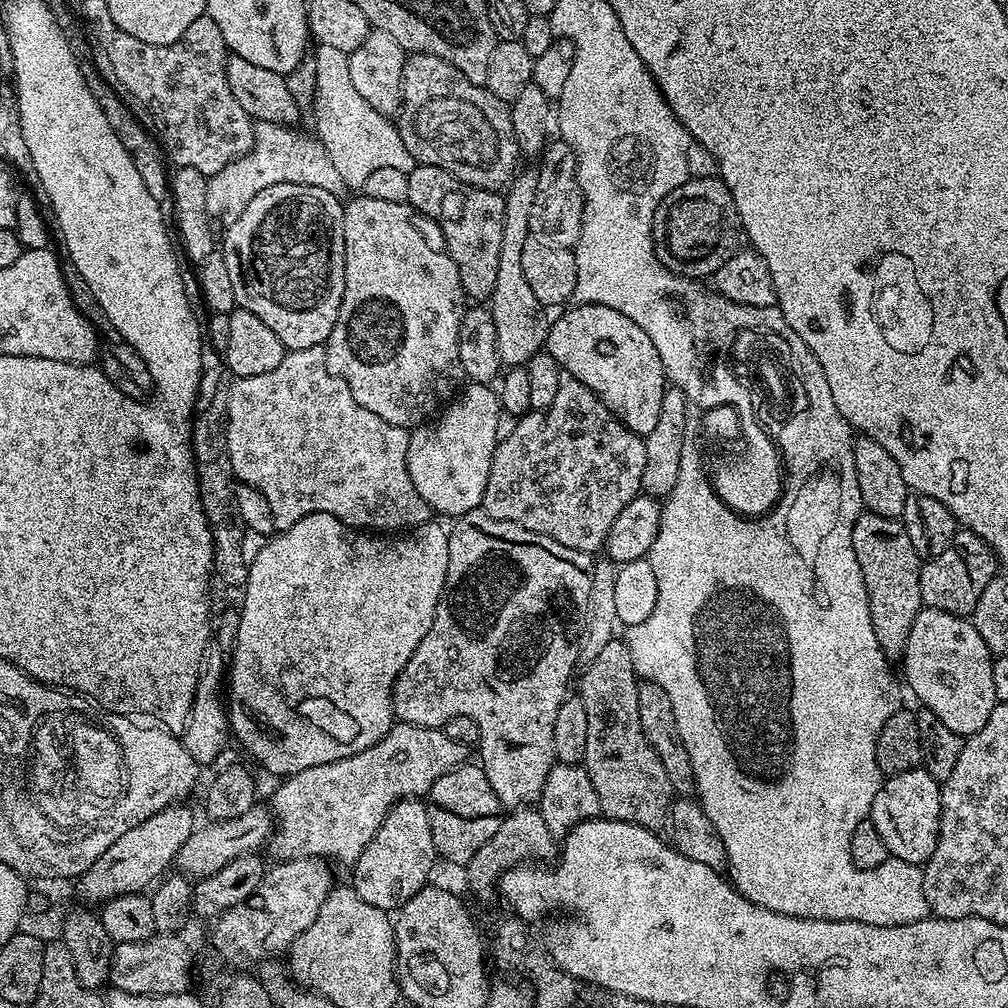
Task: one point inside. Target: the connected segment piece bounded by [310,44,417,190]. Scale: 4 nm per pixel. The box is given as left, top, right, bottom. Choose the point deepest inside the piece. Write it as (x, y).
(358, 139)

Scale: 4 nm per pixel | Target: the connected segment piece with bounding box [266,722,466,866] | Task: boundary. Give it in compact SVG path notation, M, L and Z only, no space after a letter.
M393 723L392 729L384 735L378 742L374 742L374 746L370 746L366 750L362 750L358 754L350 754L350 758L342 758L335 760L329 764L322 766L310 766L310 770L302 770L298 774L281 779L280 784L276 788L276 793L272 796L272 804L270 803L270 811L274 817L274 831L266 845L266 852L273 857L273 861L296 860L299 856L315 856L325 862L333 862L337 860L340 864L351 866L356 863L356 859L362 854L364 847L370 842L370 838L374 838L374 834L378 834L378 826L382 826L382 822L386 818L386 814L400 800L411 800L413 798L427 797L430 786L434 786L434 782L438 782L438 778L442 778L442 774L446 774L450 770L454 770L458 765L465 763L466 756L465 745L454 742L454 738L446 738L443 727L433 726L423 728L422 726L414 726L413 724Z

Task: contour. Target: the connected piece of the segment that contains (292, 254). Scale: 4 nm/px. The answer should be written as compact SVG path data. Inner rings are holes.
M279 184L270 186L254 198L250 198L250 206L242 210L242 214L232 224L227 225L225 236L222 236L222 251L226 258L226 267L230 274L230 283L234 285L234 298L239 307L250 310L254 318L262 318L274 334L284 343L288 350L306 350L310 346L321 346L334 330L334 322L338 322L338 310L342 306L344 279L346 278L346 246L344 245L344 204L341 197L330 194L326 190L318 190L318 186L302 186L301 184Z

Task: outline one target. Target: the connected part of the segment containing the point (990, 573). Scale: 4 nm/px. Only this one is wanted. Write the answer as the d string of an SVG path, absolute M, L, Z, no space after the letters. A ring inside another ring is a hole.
M961 527L953 534L952 541L942 554L925 559L920 565L921 605L934 610L946 610L955 616L971 617L982 590L998 574L998 561L992 548L978 534Z

